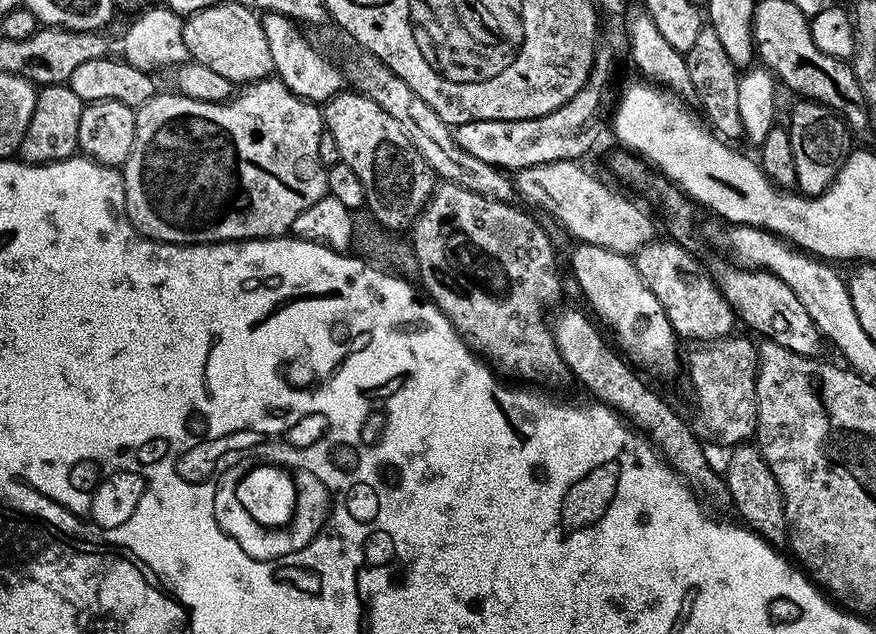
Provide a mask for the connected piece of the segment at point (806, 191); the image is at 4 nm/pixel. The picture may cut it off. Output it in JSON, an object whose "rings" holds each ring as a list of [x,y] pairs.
{"rings":[[[797,99],[790,112],[790,124],[786,129],[791,138],[791,146],[796,164],[796,188],[805,197],[821,196],[836,181],[846,158],[853,151],[854,139],[851,128],[839,113],[815,100]]]}

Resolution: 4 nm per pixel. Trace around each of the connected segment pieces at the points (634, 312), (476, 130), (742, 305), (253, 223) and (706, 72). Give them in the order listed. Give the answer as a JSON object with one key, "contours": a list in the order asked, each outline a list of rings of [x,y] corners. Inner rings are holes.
{"contours":[[[[577,243],[575,247],[571,279],[580,288],[583,299],[588,299],[587,307],[604,319],[603,327],[616,335],[619,351],[649,377],[670,376],[679,366],[681,369],[682,356],[676,353],[676,331],[670,326],[670,318],[666,318],[666,310],[662,310],[662,302],[642,282],[635,259],[593,244]]],[[[600,46],[584,88],[558,110],[529,120],[479,120],[457,124],[454,135],[458,146],[462,146],[466,154],[474,154],[474,158],[482,158],[482,162],[501,170],[519,170],[559,160],[579,161],[584,158],[580,156],[586,155],[595,146],[604,128],[606,132],[610,106],[615,105],[617,100],[616,56],[610,49]]],[[[731,259],[716,260],[710,264],[712,279],[715,280],[718,290],[726,298],[728,305],[732,307],[732,313],[737,321],[757,332],[757,337],[772,340],[778,346],[790,350],[799,356],[819,357],[822,337],[816,328],[814,318],[806,314],[806,306],[798,302],[794,290],[782,282],[772,272],[766,272],[758,268],[745,268]]],[[[269,78],[267,80],[254,80],[251,85],[243,89],[244,92],[233,95],[230,100],[225,103],[215,104],[214,102],[195,101],[194,98],[182,96],[161,91],[159,94],[150,97],[141,108],[136,109],[136,125],[134,126],[134,150],[130,150],[130,158],[126,158],[126,162],[122,165],[122,175],[124,177],[124,209],[128,215],[128,223],[132,224],[141,236],[146,236],[150,240],[155,240],[162,244],[230,244],[237,240],[271,240],[280,238],[291,229],[294,218],[298,218],[298,214],[302,214],[302,210],[307,210],[310,206],[314,206],[314,202],[318,202],[318,198],[322,198],[328,191],[328,173],[323,162],[319,158],[319,140],[320,136],[326,131],[324,126],[323,111],[313,101],[304,100],[301,96],[296,96],[279,78]]],[[[702,26],[698,30],[698,38],[694,46],[686,53],[686,59],[690,70],[693,90],[697,97],[700,96],[699,109],[702,116],[710,125],[717,136],[728,142],[736,142],[743,137],[741,113],[738,111],[738,86],[741,73],[730,62],[730,54],[722,47],[722,41],[711,26]]]]}

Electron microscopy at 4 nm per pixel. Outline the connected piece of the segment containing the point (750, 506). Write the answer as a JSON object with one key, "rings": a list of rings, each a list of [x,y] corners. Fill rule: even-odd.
{"rings":[[[752,442],[735,445],[729,452],[732,453],[728,456],[728,469],[723,469],[722,475],[732,499],[731,507],[736,508],[737,514],[741,516],[737,517],[745,528],[749,528],[751,532],[761,536],[768,544],[787,545],[786,506],[782,498],[782,490],[770,470],[770,466],[766,466],[766,458],[762,458],[759,448]]]}

